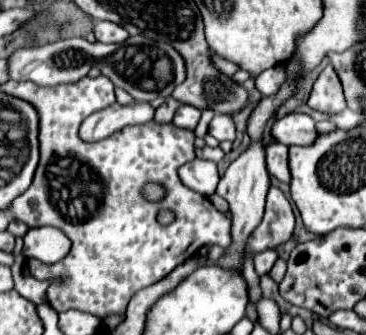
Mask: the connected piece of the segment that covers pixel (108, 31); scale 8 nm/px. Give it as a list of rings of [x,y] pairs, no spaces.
[[[96,22],[94,36],[98,38],[98,42],[120,42],[128,38],[128,32],[112,22]]]

